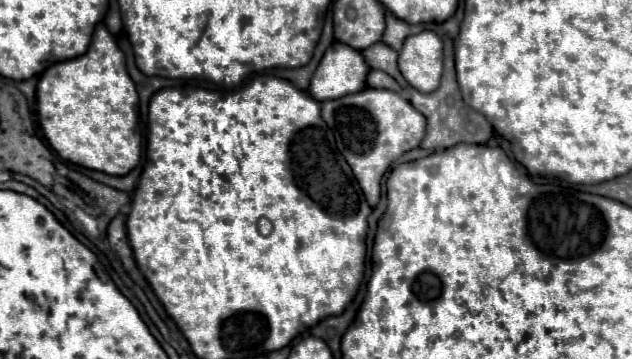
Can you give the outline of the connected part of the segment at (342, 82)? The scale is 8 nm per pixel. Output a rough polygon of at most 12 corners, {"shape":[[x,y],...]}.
{"shape":[[334,42],[322,56],[310,96],[318,102],[364,88],[358,50]]}

